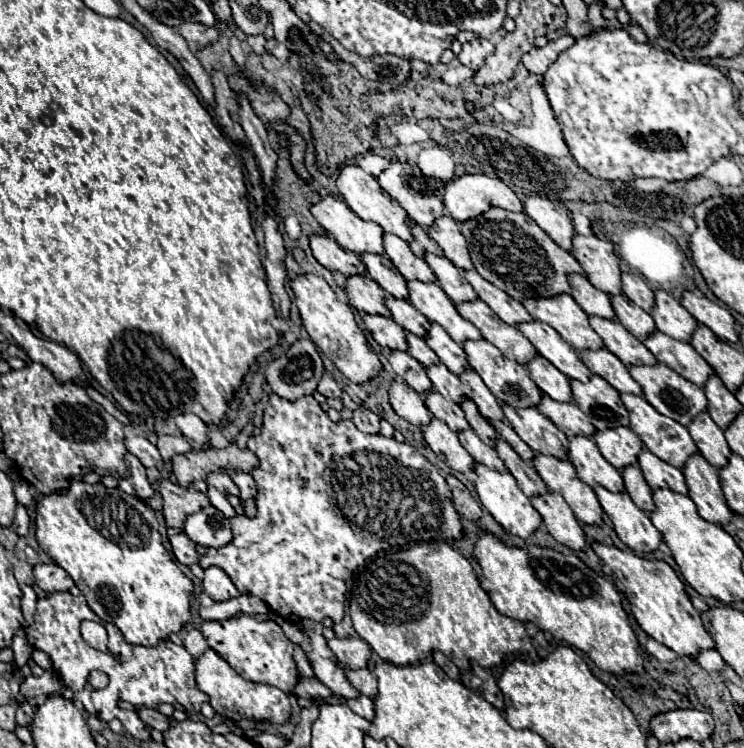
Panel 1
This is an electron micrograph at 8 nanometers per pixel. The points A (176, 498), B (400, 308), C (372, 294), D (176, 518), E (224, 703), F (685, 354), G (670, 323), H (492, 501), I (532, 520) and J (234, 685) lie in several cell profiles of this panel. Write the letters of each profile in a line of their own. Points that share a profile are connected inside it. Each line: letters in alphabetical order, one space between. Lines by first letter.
A D
B
C
E J
F
G
H I

